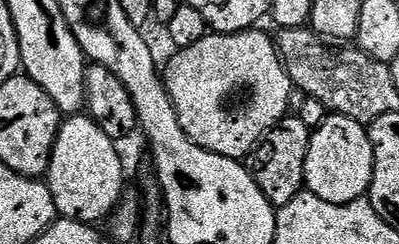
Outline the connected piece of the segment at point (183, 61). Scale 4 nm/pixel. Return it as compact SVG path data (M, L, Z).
M260 28L237 34L210 32L198 40L198 44L190 44L190 48L185 50L176 50L173 55L168 67L162 70L164 87L176 109L178 124L182 124L188 139L206 148L206 152L214 152L223 158L247 159L264 134L289 113L290 94L294 89L292 81L280 61L280 51L276 49L275 41L267 38Z

